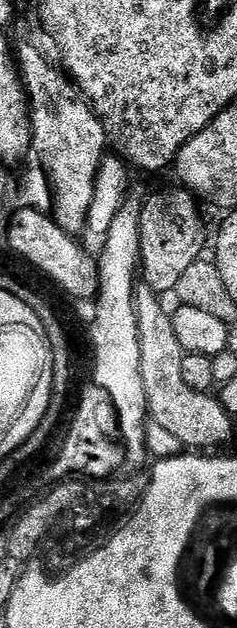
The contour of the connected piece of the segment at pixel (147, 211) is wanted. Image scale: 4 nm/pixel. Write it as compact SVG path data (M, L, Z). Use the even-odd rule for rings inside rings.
M185 189L158 191L141 204L140 221L140 279L159 293L173 293L180 285L180 277L192 266L192 261L203 258L206 229L198 213L195 196ZM195 203L195 204L194 204Z

